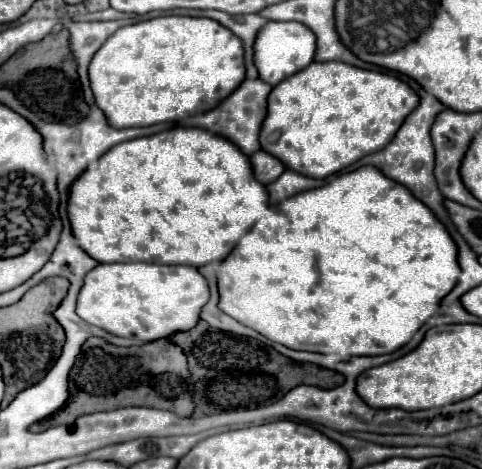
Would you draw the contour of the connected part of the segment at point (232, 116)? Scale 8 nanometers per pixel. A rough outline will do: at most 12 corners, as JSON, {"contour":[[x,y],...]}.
{"contour":[[246,80],[222,106],[182,124],[258,152],[272,86]]}

